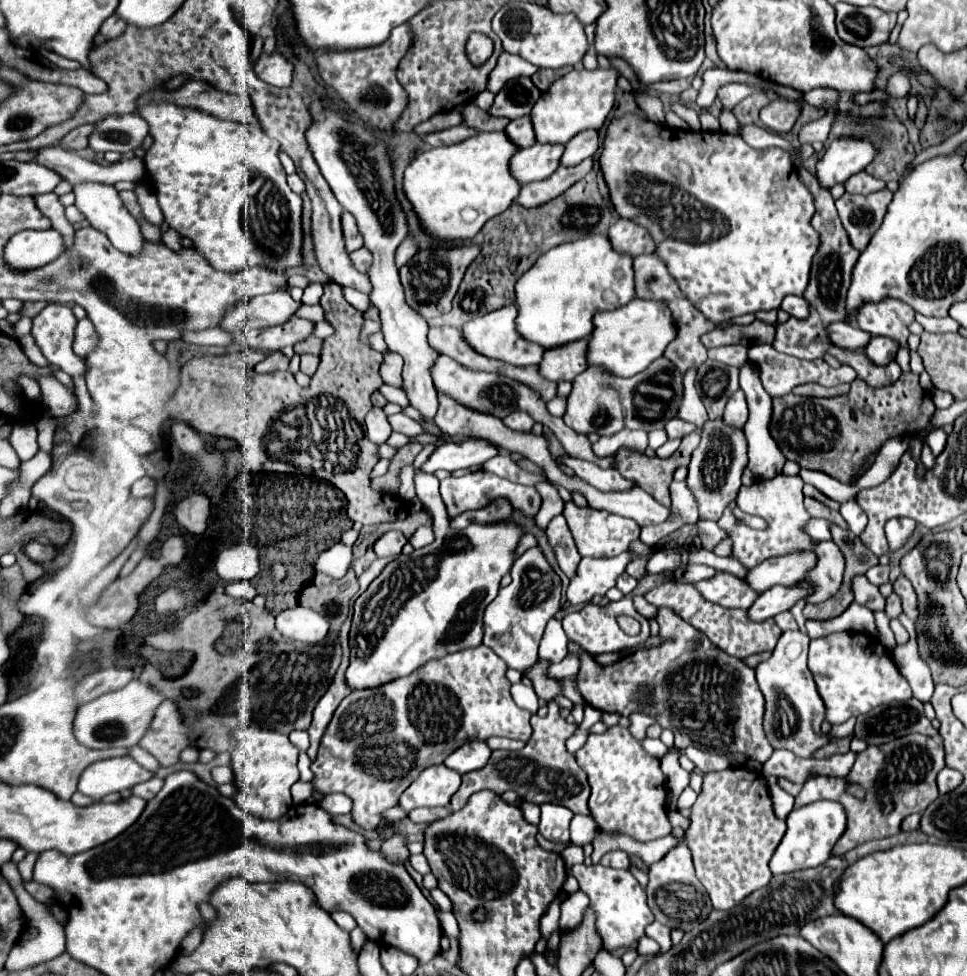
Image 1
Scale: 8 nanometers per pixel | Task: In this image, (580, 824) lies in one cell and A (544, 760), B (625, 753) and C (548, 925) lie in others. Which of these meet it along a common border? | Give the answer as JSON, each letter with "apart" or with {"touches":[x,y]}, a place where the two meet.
{"A":{"touches":[582,813]},"B":{"touches":[594,821]},"C":"apart"}

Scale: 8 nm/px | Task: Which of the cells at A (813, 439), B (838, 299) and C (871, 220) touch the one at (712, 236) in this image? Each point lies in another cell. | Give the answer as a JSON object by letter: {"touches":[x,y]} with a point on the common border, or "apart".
{"A":"apart","B":{"touches":[807,190]},"C":"apart"}

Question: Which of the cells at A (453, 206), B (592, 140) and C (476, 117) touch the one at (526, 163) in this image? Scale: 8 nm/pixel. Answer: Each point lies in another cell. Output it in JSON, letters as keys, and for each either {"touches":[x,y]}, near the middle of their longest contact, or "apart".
{"A":{"touches":[510,170]},"B":{"touches":[562,154]},"C":"apart"}

